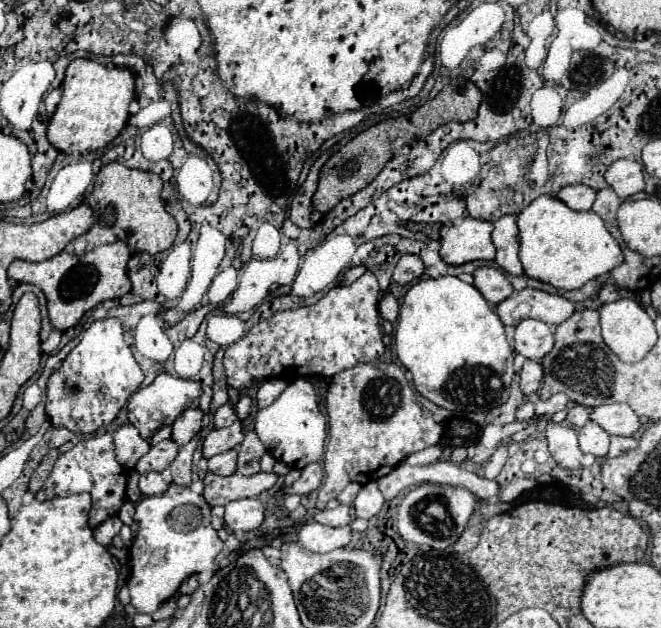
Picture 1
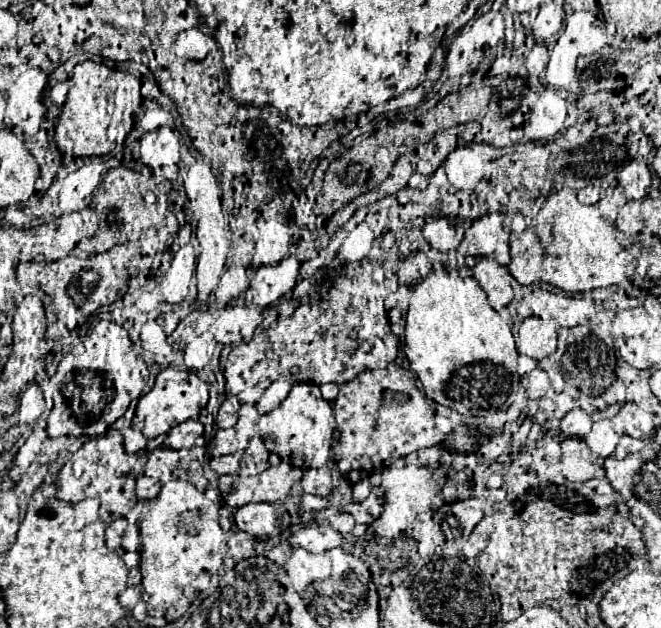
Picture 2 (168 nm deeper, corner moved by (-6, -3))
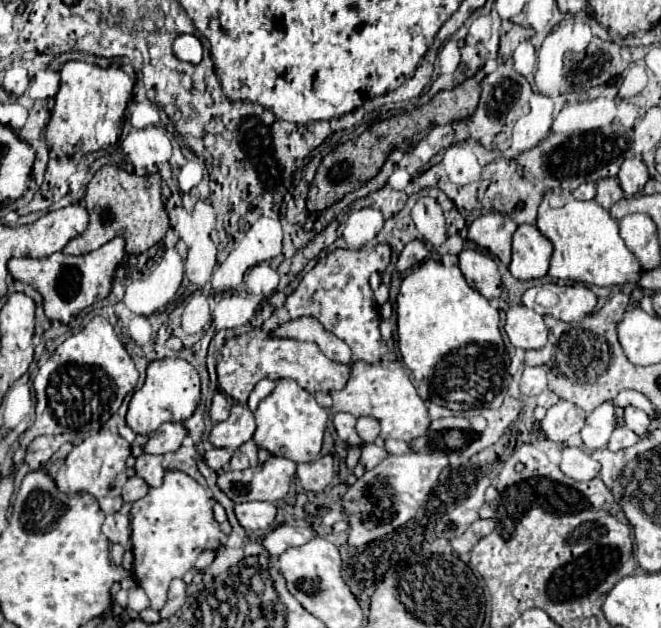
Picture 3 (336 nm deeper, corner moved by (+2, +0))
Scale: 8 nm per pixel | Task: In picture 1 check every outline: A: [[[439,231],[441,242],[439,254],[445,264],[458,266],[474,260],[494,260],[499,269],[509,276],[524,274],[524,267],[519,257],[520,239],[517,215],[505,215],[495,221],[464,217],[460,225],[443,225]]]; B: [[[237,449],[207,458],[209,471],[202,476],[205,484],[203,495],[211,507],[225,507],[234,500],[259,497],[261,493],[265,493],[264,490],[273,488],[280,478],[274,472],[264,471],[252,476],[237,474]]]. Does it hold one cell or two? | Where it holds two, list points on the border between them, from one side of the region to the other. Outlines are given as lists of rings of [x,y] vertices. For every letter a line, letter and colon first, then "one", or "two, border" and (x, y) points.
A: two, border (495, 221), (490, 236), (496, 250), (495, 260)
B: two, border (209, 471), (219, 475), (235, 473)

